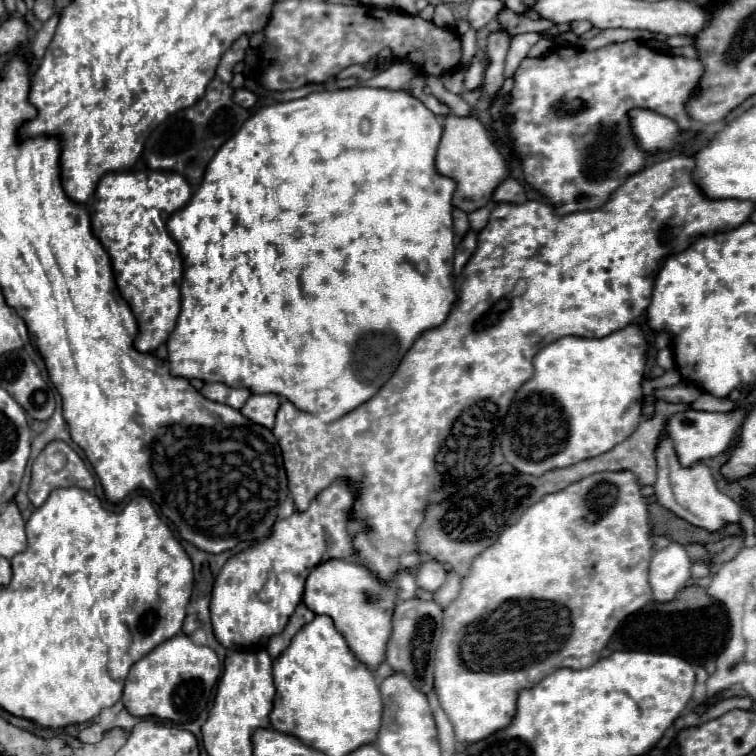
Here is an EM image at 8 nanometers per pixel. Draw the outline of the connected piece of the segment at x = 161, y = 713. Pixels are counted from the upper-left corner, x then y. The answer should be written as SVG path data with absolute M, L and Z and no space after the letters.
M181 632L175 638L159 644L131 666L121 700L127 712L135 718L155 716L161 720L171 720L173 724L187 724L205 710L219 674L221 664L217 654L209 646L193 644L189 636Z

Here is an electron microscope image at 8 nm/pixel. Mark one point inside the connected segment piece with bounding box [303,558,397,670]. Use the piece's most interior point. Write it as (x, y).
(361, 606)

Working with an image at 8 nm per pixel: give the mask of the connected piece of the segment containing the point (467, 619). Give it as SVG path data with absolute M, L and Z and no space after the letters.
M619 470L619 472L591 474L579 482L573 482L571 486L567 486L567 490L559 490L559 494L543 496L543 500L539 500L535 506L529 506L525 514L519 518L519 522L509 526L493 546L489 546L473 560L469 576L461 580L461 592L457 600L443 610L443 636L435 654L435 688L439 694L439 702L455 728L455 738L461 744L479 742L489 734L505 728L515 716L515 702L519 690L535 686L557 668L579 670L593 666L601 658L601 650L607 646L609 638L619 628L619 624L629 614L635 614L635 610L641 610L651 600L651 586L647 572L649 572L651 556L655 552L653 544L655 540L649 526L647 498L641 494L639 478L635 478L635 474L631 474L629 470Z

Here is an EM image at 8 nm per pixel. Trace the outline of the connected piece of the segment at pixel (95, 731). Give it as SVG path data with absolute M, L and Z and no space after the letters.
M91 724L91 726L87 726L87 728L83 728L79 732L79 740L95 744L95 742L99 742L103 738L103 734L105 734L105 730L99 724Z

